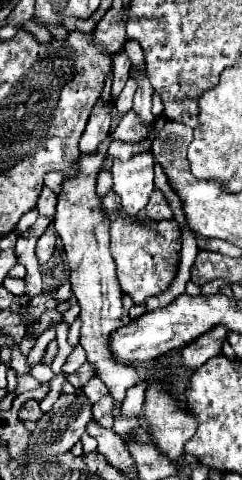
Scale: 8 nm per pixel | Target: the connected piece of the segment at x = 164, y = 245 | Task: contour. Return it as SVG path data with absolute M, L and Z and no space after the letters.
M113 191L105 199L105 211L111 217L111 255L117 263L117 279L125 295L135 303L145 303L149 297L163 293L177 275L181 251L181 227L175 219L147 225L143 221L117 221L121 219L121 205Z

